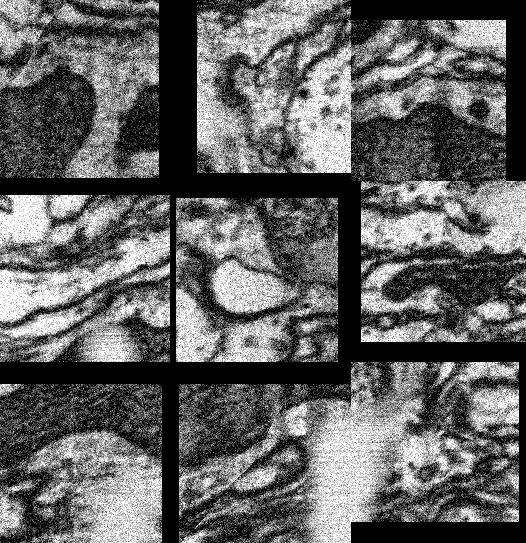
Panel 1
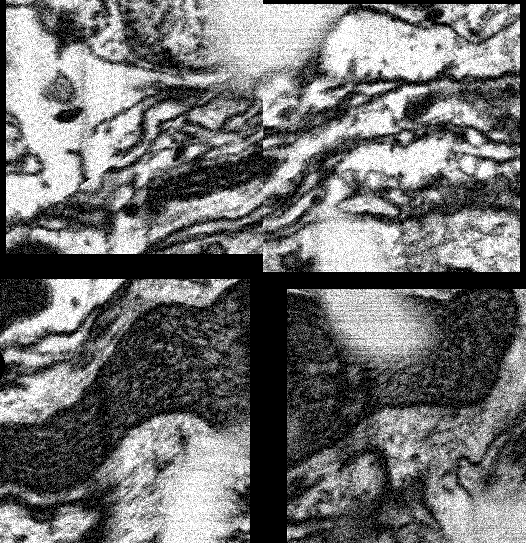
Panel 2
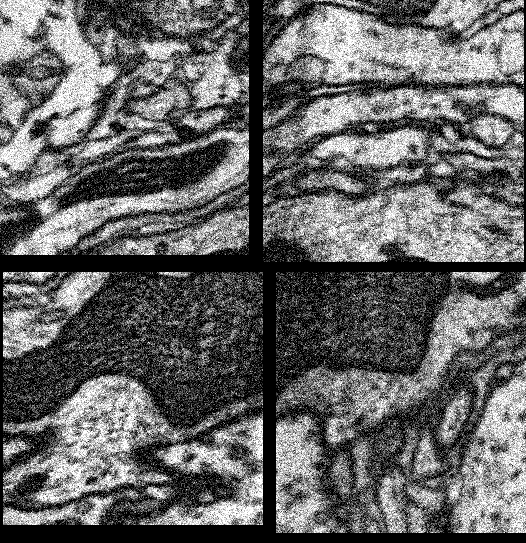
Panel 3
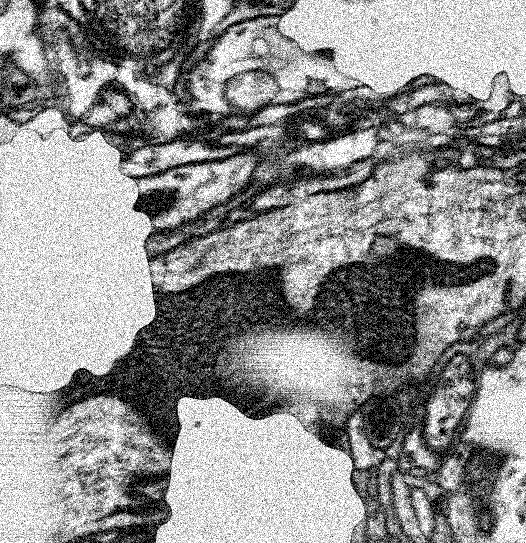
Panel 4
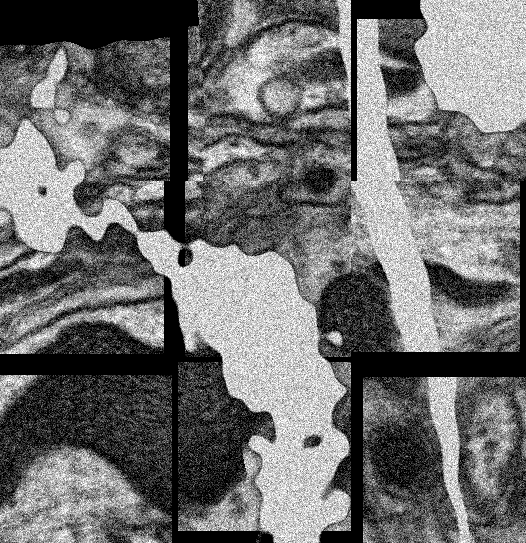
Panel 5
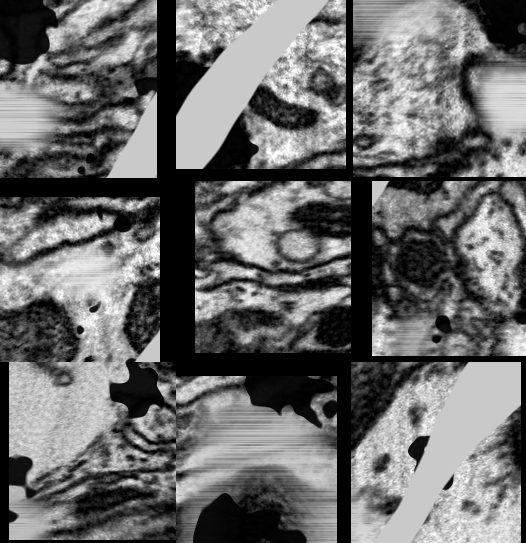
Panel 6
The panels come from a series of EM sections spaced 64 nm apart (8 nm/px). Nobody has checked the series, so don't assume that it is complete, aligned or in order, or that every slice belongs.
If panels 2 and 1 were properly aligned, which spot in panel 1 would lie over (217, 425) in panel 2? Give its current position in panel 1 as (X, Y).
(139, 449)

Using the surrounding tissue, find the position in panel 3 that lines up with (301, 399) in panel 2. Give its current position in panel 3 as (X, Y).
(213, 350)

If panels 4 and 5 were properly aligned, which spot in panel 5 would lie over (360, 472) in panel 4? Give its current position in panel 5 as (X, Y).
(378, 523)

